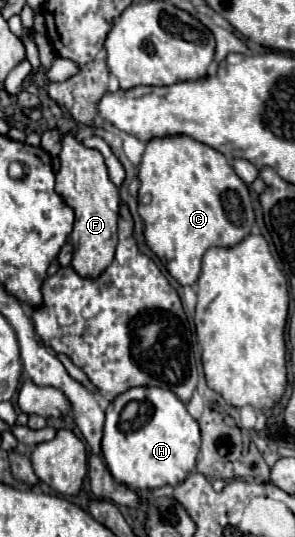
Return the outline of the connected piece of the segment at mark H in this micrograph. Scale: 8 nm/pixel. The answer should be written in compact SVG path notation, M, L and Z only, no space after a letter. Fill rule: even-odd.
M133 387L125 393L121 393L119 397L115 397L107 411L105 411L107 419L105 419L105 427L103 427L103 439L101 439L101 451L107 463L107 469L111 471L113 479L121 485L129 485L133 491L151 491L151 489L159 489L165 485L179 485L195 467L197 463L197 453L199 453L199 445L201 445L201 435L199 435L199 425L197 421L189 415L185 403L169 389L161 389L161 387ZM129 403L137 403L137 411L135 413L125 413Z

